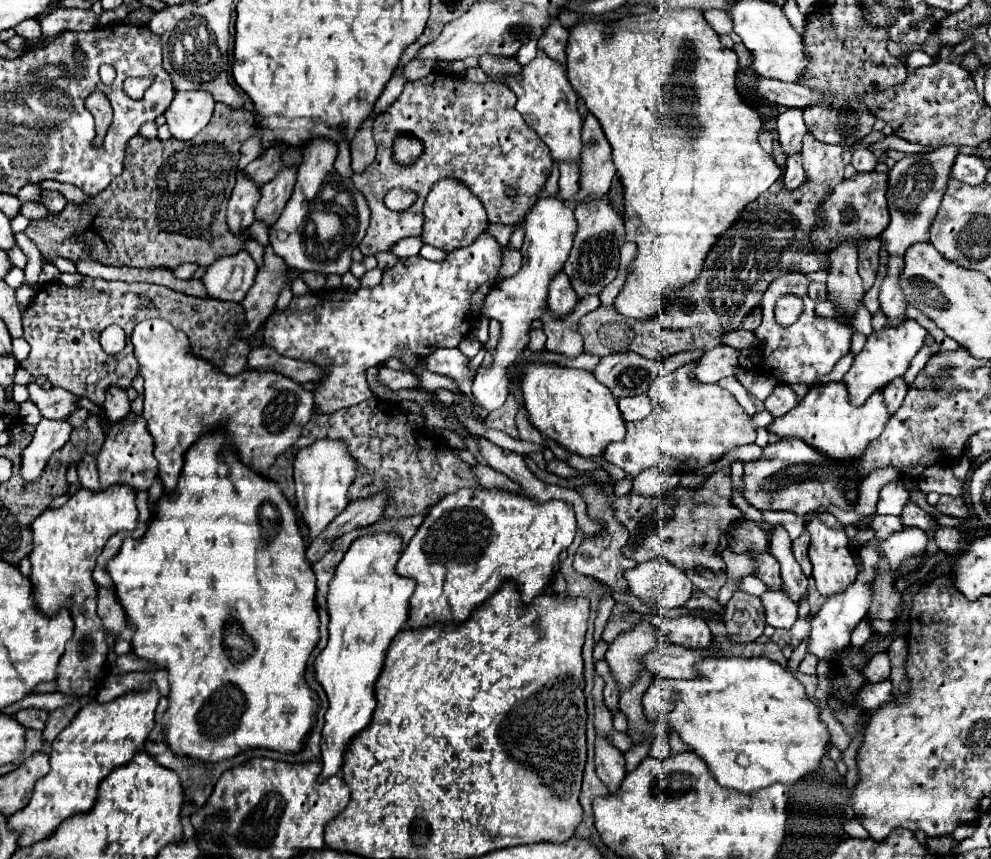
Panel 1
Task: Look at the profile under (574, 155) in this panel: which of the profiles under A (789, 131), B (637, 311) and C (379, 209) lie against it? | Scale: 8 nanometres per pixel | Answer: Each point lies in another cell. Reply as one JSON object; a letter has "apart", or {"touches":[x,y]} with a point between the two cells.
{"A":"apart","B":{"touches":[570,83]},"C":{"touches":[526,122]}}

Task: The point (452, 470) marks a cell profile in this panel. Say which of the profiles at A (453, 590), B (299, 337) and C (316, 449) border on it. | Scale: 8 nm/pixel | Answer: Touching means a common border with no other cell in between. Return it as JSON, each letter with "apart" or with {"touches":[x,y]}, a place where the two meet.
{"A":{"touches":[451,493]},"B":{"touches":[343,407]},"C":{"touches":[312,443]}}

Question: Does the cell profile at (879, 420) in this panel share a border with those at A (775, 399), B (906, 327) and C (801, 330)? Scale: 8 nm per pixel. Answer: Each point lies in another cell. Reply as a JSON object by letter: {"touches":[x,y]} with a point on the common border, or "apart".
{"A":{"touches":[788,412]},"B":{"touches":[851,399]},"C":{"touches":[806,392]}}

